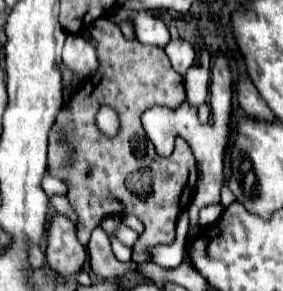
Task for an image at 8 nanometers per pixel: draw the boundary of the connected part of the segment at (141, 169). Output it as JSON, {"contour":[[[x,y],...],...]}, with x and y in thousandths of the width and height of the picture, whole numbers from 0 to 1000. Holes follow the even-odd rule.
{"contour":[[[353,62],[346,76],[332,76],[332,89],[318,89],[318,124],[339,151],[339,179],[346,179],[346,241],[339,254],[325,254],[318,268],[304,268],[283,296],[276,316],[254,323],[247,344],[247,385],[219,385],[205,399],[205,412],[226,412],[247,433],[240,454],[240,481],[261,481],[261,515],[269,515],[269,543],[261,557],[247,557],[240,577],[212,577],[212,557],[184,564],[184,522],[170,522],[170,591],[191,612],[233,619],[240,625],[240,680],[247,701],[261,708],[283,770],[276,770],[276,825],[304,845],[318,797],[346,777],[346,763],[360,756],[360,742],[417,729],[417,701],[431,708],[431,729],[473,735],[509,763],[509,797],[495,804],[481,845],[473,845],[473,900],[516,900],[523,893],[523,852],[558,845],[558,838],[608,838],[622,818],[622,763],[629,742],[657,722],[657,708],[671,701],[671,680],[686,667],[686,639],[693,639],[693,612],[700,612],[700,577],[693,577],[693,550],[686,529],[671,515],[671,502],[657,502],[657,488],[629,467],[622,474],[622,509],[608,522],[608,536],[594,543],[565,543],[544,522],[537,488],[516,474],[516,454],[495,426],[495,392],[530,371],[530,364],[587,364],[587,371],[629,371],[636,351],[657,344],[650,323],[650,268],[615,247],[615,234],[601,227],[601,206],[587,199],[587,179],[558,158],[516,158],[495,151],[488,137],[445,137],[438,117],[424,110],[424,96],[389,76],[382,62]],[[360,364],[389,364],[410,378],[417,405],[424,405],[424,447],[410,467],[382,474],[375,460],[353,454],[353,440],[339,433],[339,392]]]}

